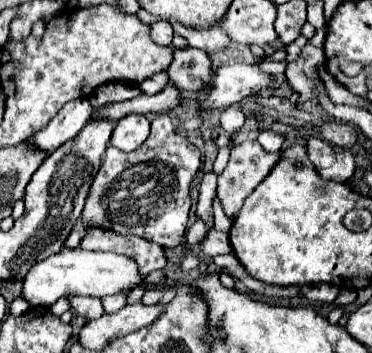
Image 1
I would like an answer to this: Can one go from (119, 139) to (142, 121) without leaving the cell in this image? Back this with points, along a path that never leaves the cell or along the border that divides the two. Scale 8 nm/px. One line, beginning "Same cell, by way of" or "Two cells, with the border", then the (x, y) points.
Same cell, by way of (121, 131), (141, 128)

